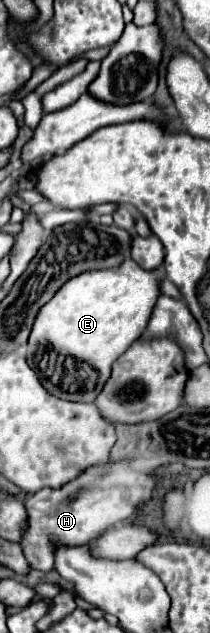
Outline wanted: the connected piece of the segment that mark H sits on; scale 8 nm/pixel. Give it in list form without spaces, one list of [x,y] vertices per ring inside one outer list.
[[[128,462],[102,464],[84,470],[76,480],[62,488],[42,488],[40,492],[26,498],[24,506],[28,512],[28,528],[22,534],[22,552],[34,568],[50,572],[54,568],[54,552],[62,546],[84,546],[92,542],[104,528],[120,524],[134,516],[138,504],[150,500],[154,478],[144,472],[128,468]]]

